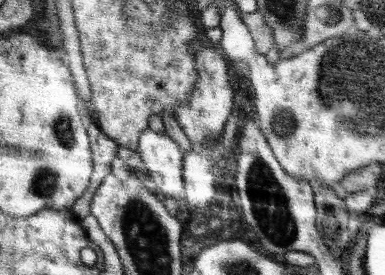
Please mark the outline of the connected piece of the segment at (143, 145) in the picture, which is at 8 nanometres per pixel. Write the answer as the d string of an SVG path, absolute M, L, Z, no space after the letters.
M148 128L139 134L136 151L154 188L165 197L181 200L184 192L183 152L178 143L166 131L155 132Z

